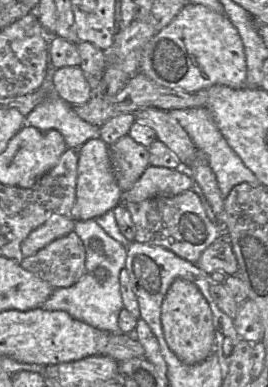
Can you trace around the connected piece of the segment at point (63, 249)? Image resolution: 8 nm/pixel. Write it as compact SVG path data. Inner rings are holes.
M76 232L57 238L34 255L24 257L21 267L47 281L53 288L75 284L85 273L86 252Z

